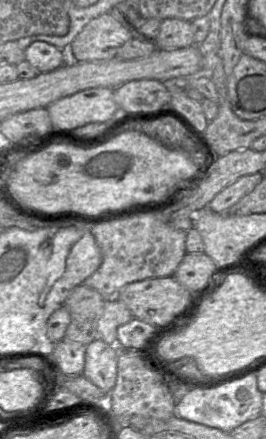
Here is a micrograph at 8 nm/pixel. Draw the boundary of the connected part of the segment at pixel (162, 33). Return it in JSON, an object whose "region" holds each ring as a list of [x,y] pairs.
{"region":[[[162,20],[154,42],[159,50],[173,50],[194,45],[194,33],[190,21]]]}

